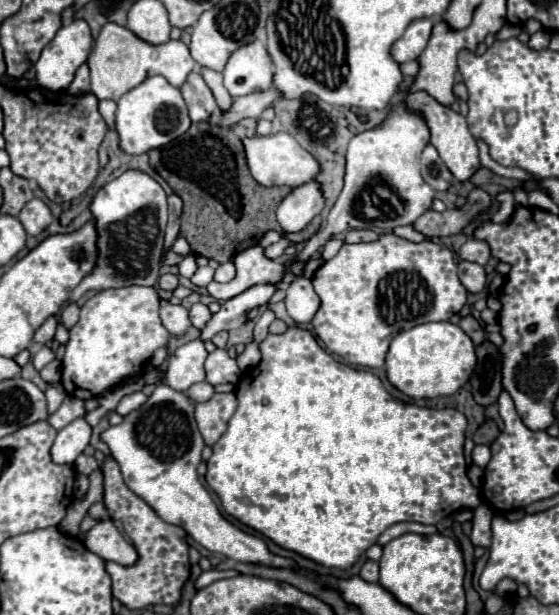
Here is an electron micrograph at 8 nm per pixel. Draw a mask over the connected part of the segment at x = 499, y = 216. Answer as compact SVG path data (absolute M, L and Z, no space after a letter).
M501 191L495 195L495 201L499 205L497 213L491 217L495 223L503 223L507 217L511 217L511 213L515 211L515 199L513 199L513 191Z

